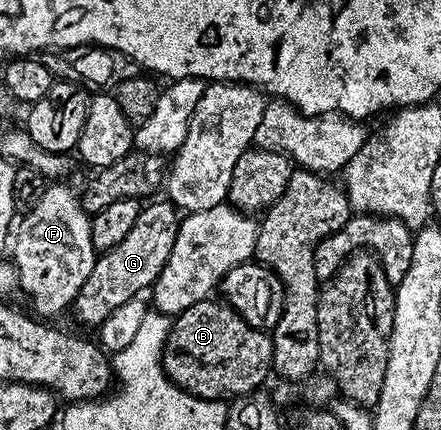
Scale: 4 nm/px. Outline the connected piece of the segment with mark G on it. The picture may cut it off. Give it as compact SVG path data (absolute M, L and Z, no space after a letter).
M159 199L151 202L156 204L148 208L147 205L140 207L133 230L129 230L117 246L102 253L96 259L93 270L89 270L89 278L85 278L85 286L81 286L73 305L75 316L81 323L100 326L119 306L146 293L161 274L169 258L169 250L173 250L181 216L174 204Z

